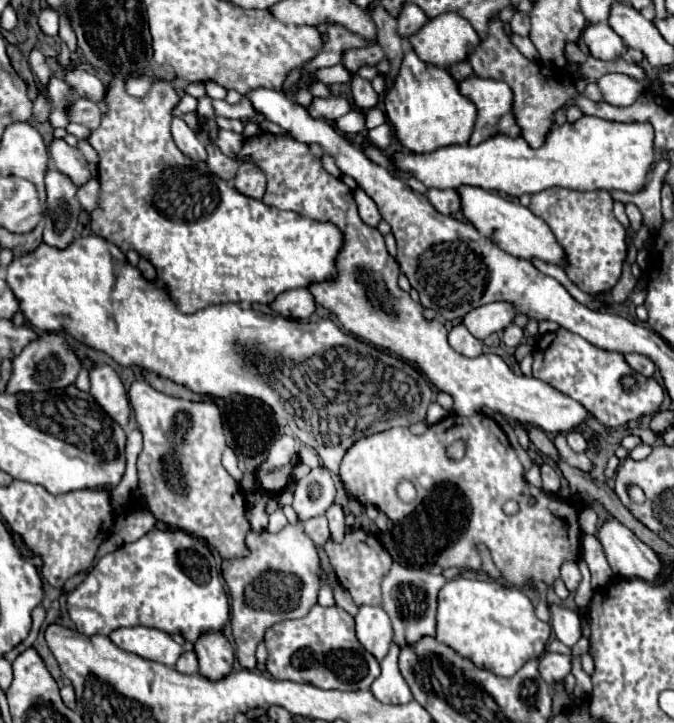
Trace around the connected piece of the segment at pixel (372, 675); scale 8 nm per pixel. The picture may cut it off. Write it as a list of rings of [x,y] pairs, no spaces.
[[[315,605],[307,617],[275,623],[265,633],[265,647],[269,651],[267,671],[275,679],[309,683],[319,689],[359,691],[369,689],[379,677],[377,659],[357,641],[353,617],[339,607]]]

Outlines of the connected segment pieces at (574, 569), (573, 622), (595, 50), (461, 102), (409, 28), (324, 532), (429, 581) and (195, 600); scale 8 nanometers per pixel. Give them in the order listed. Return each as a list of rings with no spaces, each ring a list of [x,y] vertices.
[[[565,561],[565,563],[561,565],[561,579],[563,579],[565,587],[567,587],[571,593],[579,587],[579,583],[581,583],[581,571],[579,571],[579,567],[577,567],[575,561]]]
[[[549,605],[551,611],[551,627],[555,627],[555,635],[561,643],[565,643],[567,647],[573,647],[579,637],[581,637],[581,619],[577,611],[559,607],[559,605]]]
[[[607,23],[589,25],[583,33],[583,41],[587,43],[591,55],[601,61],[617,59],[623,53],[623,45],[625,45],[623,39]]]
[[[415,51],[405,53],[401,71],[385,93],[385,113],[403,147],[413,153],[431,153],[443,145],[465,145],[477,117],[475,105],[459,93],[451,73],[421,61]]]
[[[405,5],[397,23],[399,23],[399,27],[397,27],[399,35],[403,39],[407,39],[407,37],[415,35],[427,23],[427,15],[417,5]]]
[[[325,517],[309,519],[309,521],[303,525],[303,531],[305,531],[317,545],[325,545],[325,541],[329,539],[329,527],[327,527],[327,519],[325,519]]]
[[[393,563],[391,571],[387,573],[387,577],[383,579],[383,609],[387,611],[391,623],[393,623],[393,631],[395,631],[395,643],[399,647],[403,645],[411,645],[417,643],[419,637],[435,637],[435,611],[437,611],[437,593],[439,589],[445,585],[443,575],[431,575],[423,569],[409,569],[409,567],[401,567],[399,563]]]
[[[151,529],[141,539],[107,553],[85,581],[67,595],[67,609],[79,633],[109,635],[119,627],[153,627],[181,633],[195,643],[205,631],[221,631],[229,621],[229,601],[209,545],[181,529]]]

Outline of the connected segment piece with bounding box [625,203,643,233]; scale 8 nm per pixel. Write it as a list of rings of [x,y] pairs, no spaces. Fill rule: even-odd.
[[[627,203],[627,205],[625,205],[625,213],[627,213],[629,221],[631,221],[631,229],[637,233],[639,227],[643,225],[643,223],[641,223],[641,211],[639,211],[633,203]]]

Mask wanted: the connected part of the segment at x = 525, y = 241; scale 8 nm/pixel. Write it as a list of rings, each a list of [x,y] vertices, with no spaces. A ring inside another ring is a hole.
[[[463,185],[457,189],[459,197],[461,197],[461,213],[463,217],[475,225],[475,229],[479,229],[479,233],[483,233],[485,237],[493,239],[503,251],[521,257],[521,259],[543,259],[545,263],[553,263],[553,265],[565,265],[565,253],[561,249],[561,245],[557,243],[555,235],[551,233],[551,229],[547,227],[547,223],[539,217],[535,217],[527,207],[513,203],[505,197],[501,197],[499,193],[491,193],[479,187],[471,187],[471,185]]]

